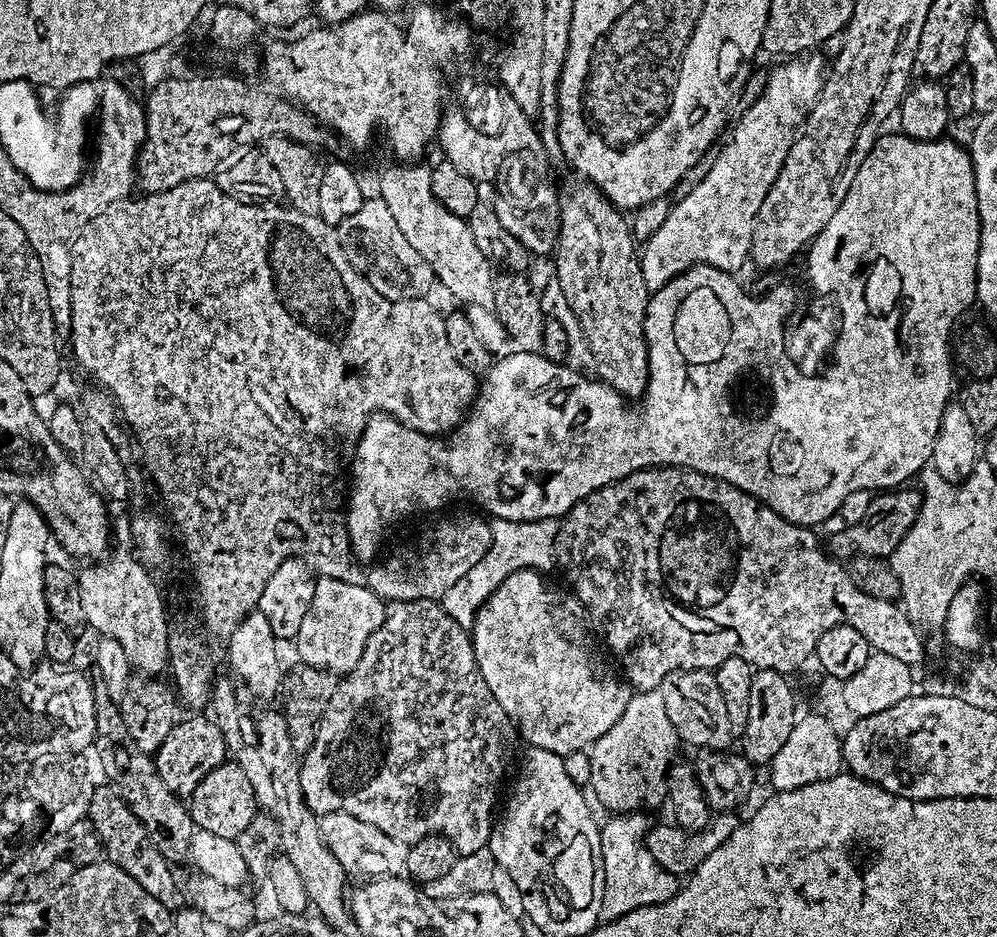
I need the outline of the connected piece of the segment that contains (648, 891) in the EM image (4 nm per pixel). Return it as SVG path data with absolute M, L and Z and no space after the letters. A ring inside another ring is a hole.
M616 814L608 818L605 824L603 821L599 825L600 853L604 859L604 889L602 890L602 906L600 907L601 921L617 920L623 916L632 915L634 910L638 910L642 906L654 906L666 902L678 890L678 878L666 870L662 870L662 866L658 866L658 862L652 860L652 855L644 844L644 837L648 835L650 827L648 818L644 814Z

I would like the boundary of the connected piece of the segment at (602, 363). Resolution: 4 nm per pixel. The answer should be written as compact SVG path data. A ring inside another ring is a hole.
M576 182L580 184L568 184L558 196L558 209L560 208L560 222L558 218L558 231L555 233L554 257L556 256L556 270L554 276L561 283L562 291L566 296L566 302L570 304L571 310L577 315L578 322L581 323L581 328L585 334L585 340L589 343L590 354L592 355L592 364L596 368L595 375L599 377L603 383L609 388L620 393L625 398L631 396L639 397L642 389L646 384L646 345L644 342L644 313L648 311L648 297L650 289L644 285L642 272L640 270L640 262L638 259L638 248L634 243L634 237L630 231L629 221L626 219L625 213L612 205L611 202L600 192L598 188L587 182Z

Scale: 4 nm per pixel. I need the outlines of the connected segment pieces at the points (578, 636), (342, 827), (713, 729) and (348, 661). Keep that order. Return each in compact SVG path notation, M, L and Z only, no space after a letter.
M536 570L515 572L493 590L472 623L472 650L490 694L505 717L520 727L521 734L529 740L527 743L565 757L572 752L585 751L595 740L602 738L602 734L622 717L630 692L592 657L591 650L584 645L585 625L580 625L575 614L560 604L540 575Z
M331 812L319 817L320 834L326 850L338 858L338 866L349 877L361 876L364 882L378 880L385 876L399 877L405 871L409 845L390 838L390 834L382 834L378 826L370 826L370 822L362 822L354 818L354 814Z
M686 670L670 674L660 683L666 715L670 726L674 726L677 741L686 743L692 750L705 752L724 752L727 744L734 740L730 722L726 722L726 706L722 703L722 694L718 691L718 678L715 671Z
M329 576L316 580L310 610L302 618L302 626L294 641L299 659L315 668L325 668L337 674L347 674L358 666L366 642L384 621L385 601L380 600L363 583L335 580Z

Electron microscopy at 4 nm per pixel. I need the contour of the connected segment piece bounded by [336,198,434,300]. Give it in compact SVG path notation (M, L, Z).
M380 198L365 199L362 210L355 211L350 214L350 218L343 220L336 228L336 233L350 266L363 274L370 286L374 286L374 290L382 294L382 298L422 300L434 287L430 263L406 242L406 237L394 222L389 207Z

